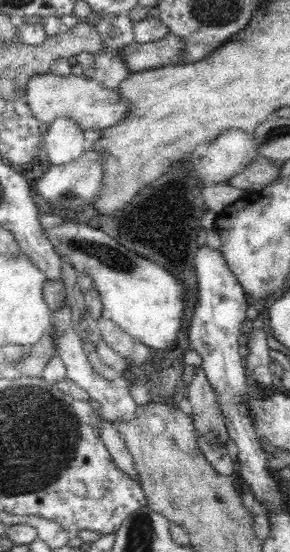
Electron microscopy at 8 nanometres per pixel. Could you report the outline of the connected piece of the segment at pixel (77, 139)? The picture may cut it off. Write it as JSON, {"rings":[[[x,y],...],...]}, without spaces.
{"rings":[[[55,117],[48,123],[44,148],[51,165],[74,161],[89,148],[75,118]]]}

